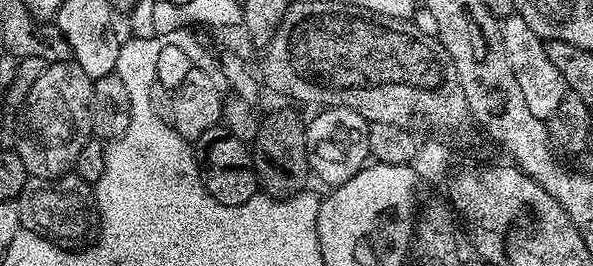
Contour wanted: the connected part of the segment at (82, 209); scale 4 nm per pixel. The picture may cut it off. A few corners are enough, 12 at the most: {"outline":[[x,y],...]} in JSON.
{"outline":[[74,174],[28,179],[19,221],[68,250],[101,224],[94,187]]}

